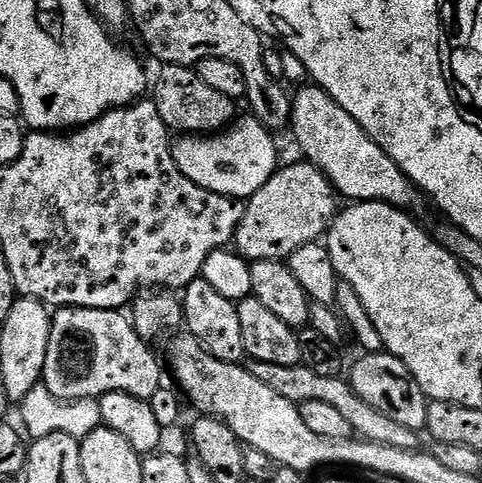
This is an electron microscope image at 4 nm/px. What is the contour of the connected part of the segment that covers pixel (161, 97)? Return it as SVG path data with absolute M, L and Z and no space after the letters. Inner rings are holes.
M166 64L154 76L151 99L158 106L162 122L172 134L215 134L224 131L233 120L237 119L237 101L226 98L218 90L213 90L202 78L198 78L195 67L183 64Z

